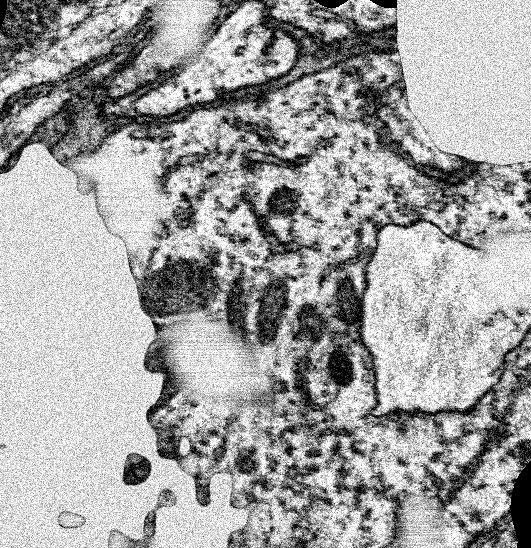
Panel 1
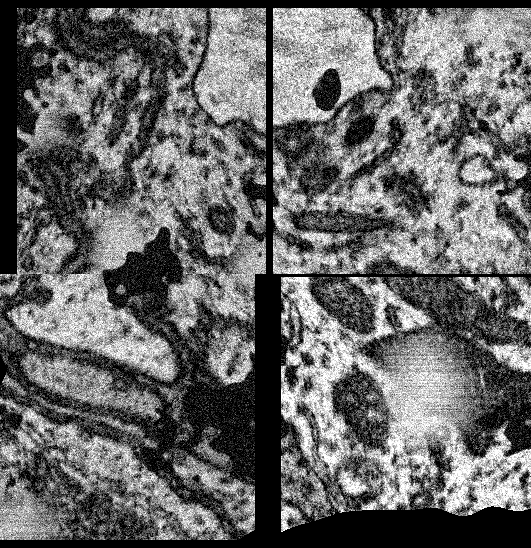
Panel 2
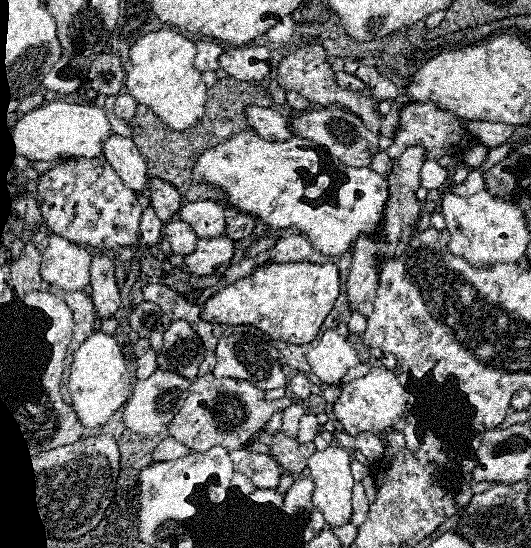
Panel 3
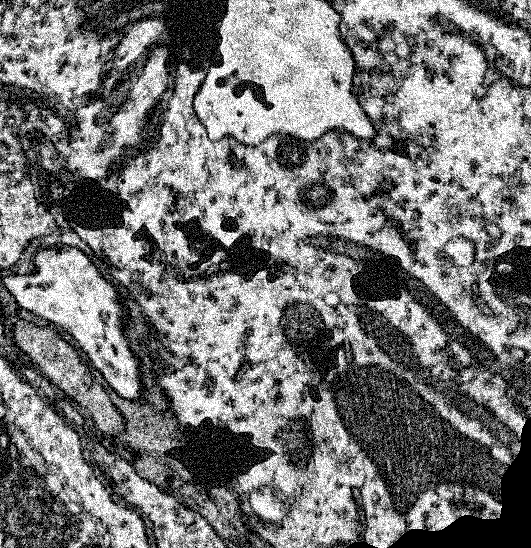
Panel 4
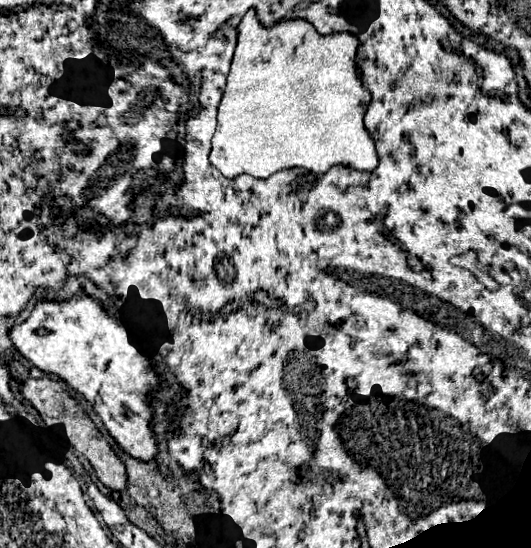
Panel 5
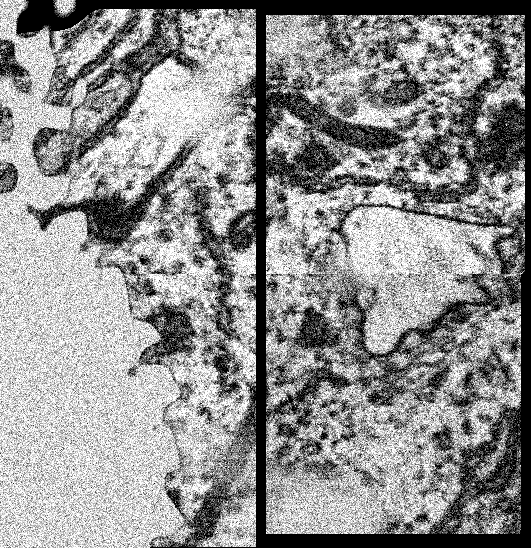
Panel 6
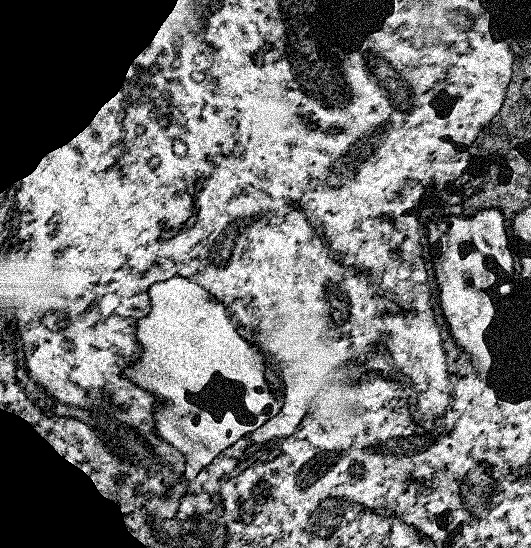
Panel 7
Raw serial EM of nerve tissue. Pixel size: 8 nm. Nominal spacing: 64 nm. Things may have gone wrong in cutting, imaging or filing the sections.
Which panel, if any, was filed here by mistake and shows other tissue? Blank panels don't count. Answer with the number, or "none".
3

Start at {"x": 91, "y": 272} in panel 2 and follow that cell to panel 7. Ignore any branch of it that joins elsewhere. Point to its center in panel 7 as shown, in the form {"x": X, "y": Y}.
{"x": 475, "y": 266}

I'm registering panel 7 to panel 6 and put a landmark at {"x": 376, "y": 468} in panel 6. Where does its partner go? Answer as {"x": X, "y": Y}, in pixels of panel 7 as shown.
{"x": 93, "y": 192}

